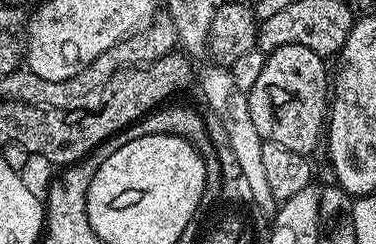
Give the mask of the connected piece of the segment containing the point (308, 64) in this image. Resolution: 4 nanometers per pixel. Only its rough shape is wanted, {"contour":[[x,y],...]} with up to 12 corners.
{"contour":[[269,53],[250,91],[263,141],[309,157],[328,120],[327,61]]}

